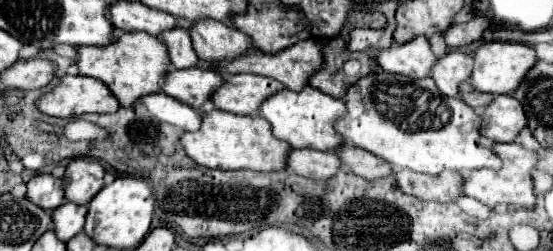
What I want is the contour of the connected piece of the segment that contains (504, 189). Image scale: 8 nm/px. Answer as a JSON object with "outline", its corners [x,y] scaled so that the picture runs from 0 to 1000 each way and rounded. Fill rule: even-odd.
{"outline":[[[893,574],[890,606],[908,637],[904,677],[854,677],[839,701],[835,765],[864,805],[893,829],[897,813],[937,813],[940,829],[962,829],[969,813],[969,781],[962,773],[962,709],[958,677],[969,661],[969,614],[937,582],[937,574]]]}

